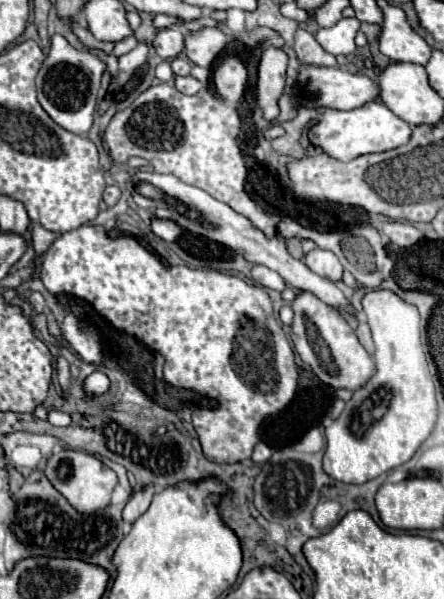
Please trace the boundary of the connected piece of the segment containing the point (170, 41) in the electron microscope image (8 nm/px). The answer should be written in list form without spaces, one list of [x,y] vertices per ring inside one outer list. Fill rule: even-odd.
[[[165,28],[165,30],[159,30],[155,42],[153,42],[157,54],[165,60],[171,60],[171,58],[177,58],[179,52],[183,50],[183,34],[179,28]]]

